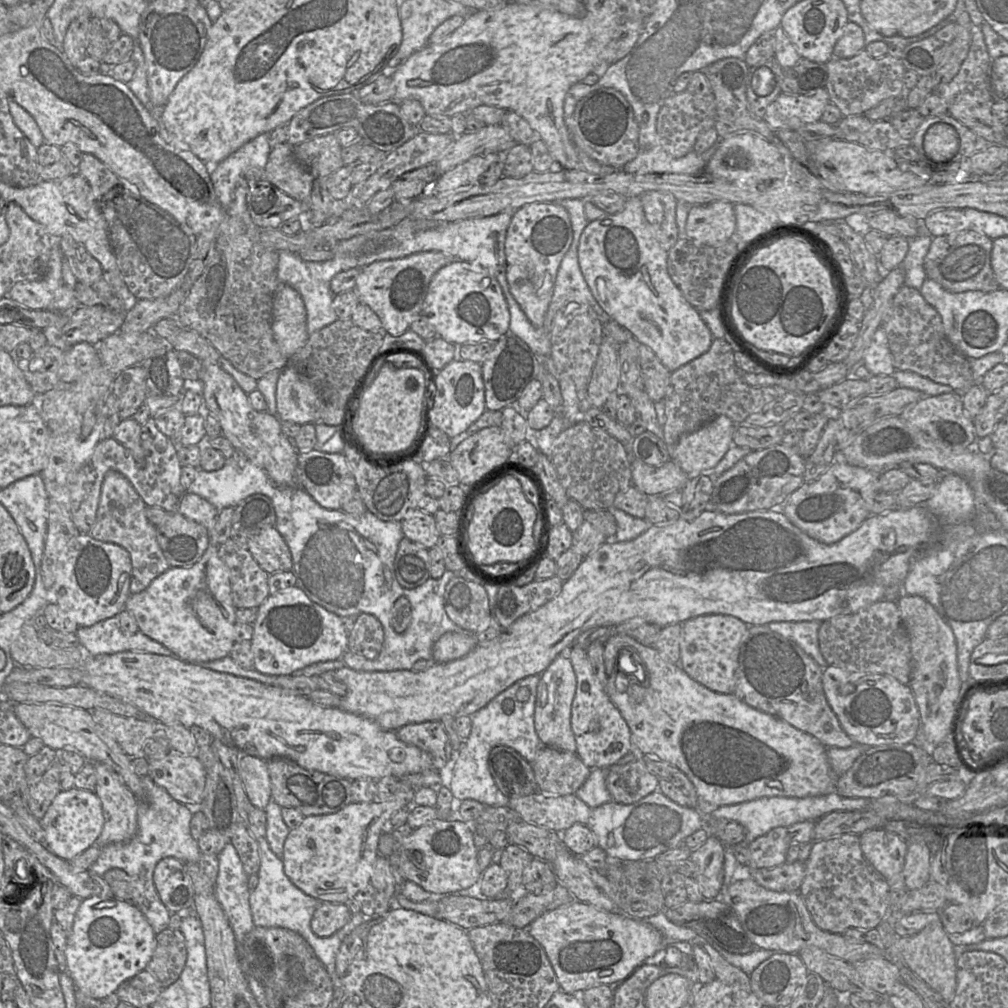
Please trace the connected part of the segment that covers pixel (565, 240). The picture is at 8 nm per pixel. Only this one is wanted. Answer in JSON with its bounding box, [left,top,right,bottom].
[505,203,573,327]

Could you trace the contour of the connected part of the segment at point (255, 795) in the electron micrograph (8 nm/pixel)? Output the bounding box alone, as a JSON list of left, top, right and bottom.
[238,755,272,809]

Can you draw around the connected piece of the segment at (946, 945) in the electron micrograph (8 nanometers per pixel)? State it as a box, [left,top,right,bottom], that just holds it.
[897,922,957,1003]

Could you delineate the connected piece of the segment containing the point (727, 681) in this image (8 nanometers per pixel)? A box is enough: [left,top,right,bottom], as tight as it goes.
[681,615,749,693]

